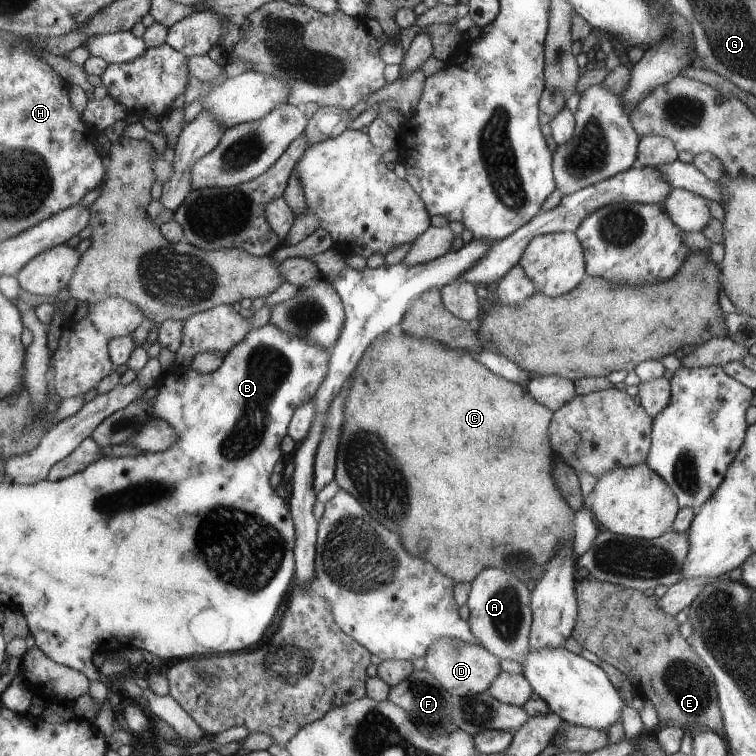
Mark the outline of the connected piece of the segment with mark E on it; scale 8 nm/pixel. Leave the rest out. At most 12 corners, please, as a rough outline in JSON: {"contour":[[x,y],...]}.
{"contour":[[590,574],[572,637],[662,724],[725,728],[710,668],[657,596]]}

